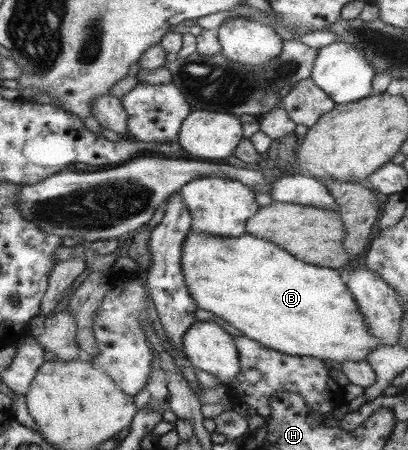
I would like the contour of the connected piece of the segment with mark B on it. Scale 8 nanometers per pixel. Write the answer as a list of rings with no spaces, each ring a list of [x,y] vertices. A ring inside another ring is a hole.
[[[189,230],[188,235],[184,237],[181,243],[179,262],[188,295],[192,298],[192,301],[197,305],[198,309],[204,309],[204,311],[208,311],[208,313],[212,313],[212,315],[217,315],[218,319],[222,319],[222,321],[226,321],[230,327],[238,329],[244,337],[256,341],[256,343],[268,349],[273,349],[274,351],[289,356],[315,357],[321,359],[326,368],[329,367],[339,371],[341,361],[366,360],[367,353],[378,346],[375,337],[372,337],[367,332],[352,294],[348,291],[345,284],[340,281],[338,270],[328,269],[324,266],[310,265],[307,262],[300,261],[292,257],[292,254],[280,249],[280,246],[276,246],[274,243],[266,241],[264,238],[253,237],[248,234],[244,234],[240,237],[212,237],[206,235],[206,233],[194,233],[194,231]]]

